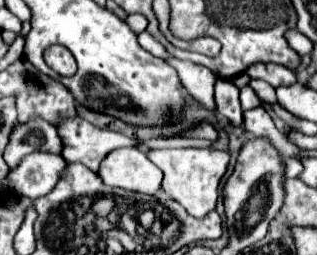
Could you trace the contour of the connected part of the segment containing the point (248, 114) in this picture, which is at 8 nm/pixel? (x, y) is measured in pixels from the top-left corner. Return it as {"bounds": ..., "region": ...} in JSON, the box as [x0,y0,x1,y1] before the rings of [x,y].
{"bounds":[244,107,300,157],"region":[[[264,107],[244,111],[244,127],[256,137],[268,137],[274,143],[274,147],[286,157],[294,157],[300,151],[300,149],[292,149],[290,141],[286,139],[286,135],[282,135],[274,127],[274,121],[272,121],[270,113]]]}

